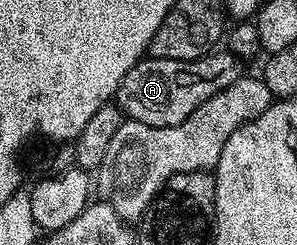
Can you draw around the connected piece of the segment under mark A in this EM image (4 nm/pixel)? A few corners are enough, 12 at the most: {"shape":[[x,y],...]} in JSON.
{"shape":[[229,52],[143,57],[115,94],[129,121],[182,123],[243,77]]}

